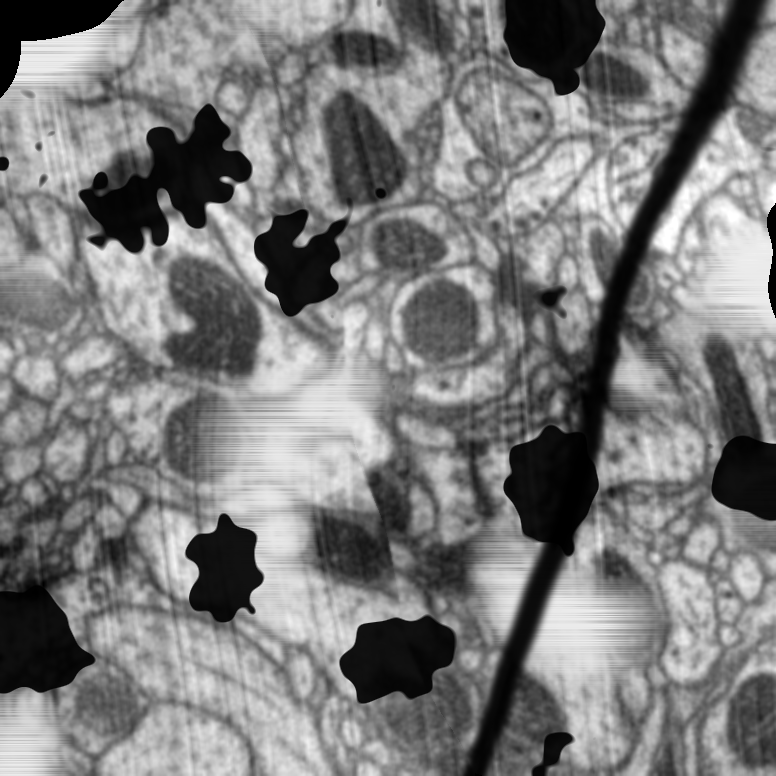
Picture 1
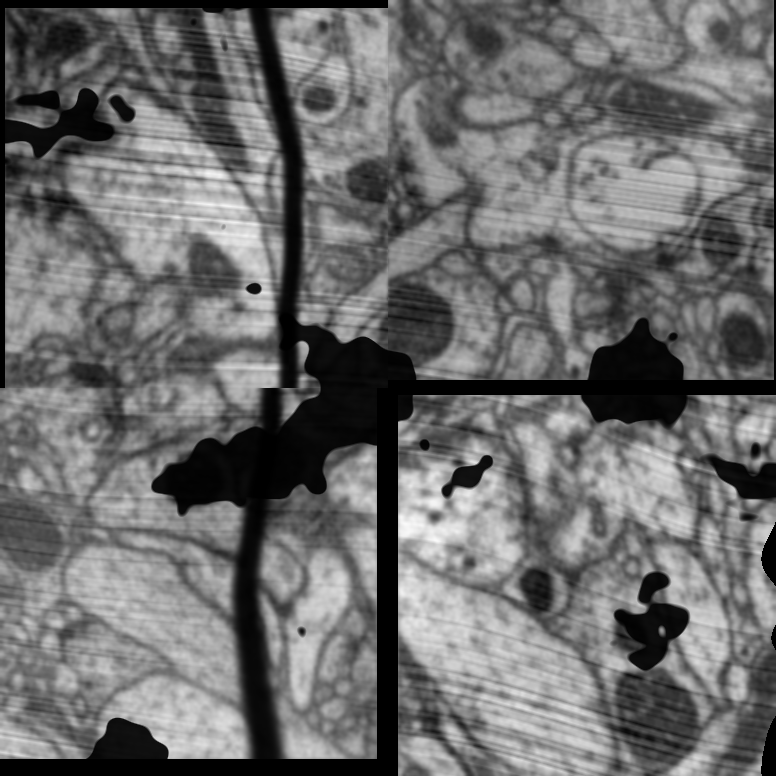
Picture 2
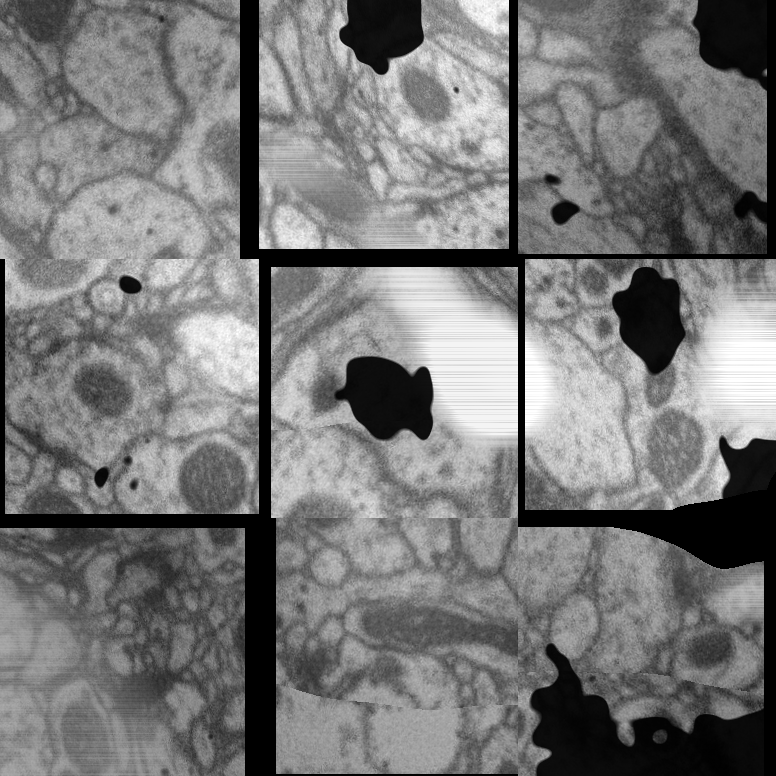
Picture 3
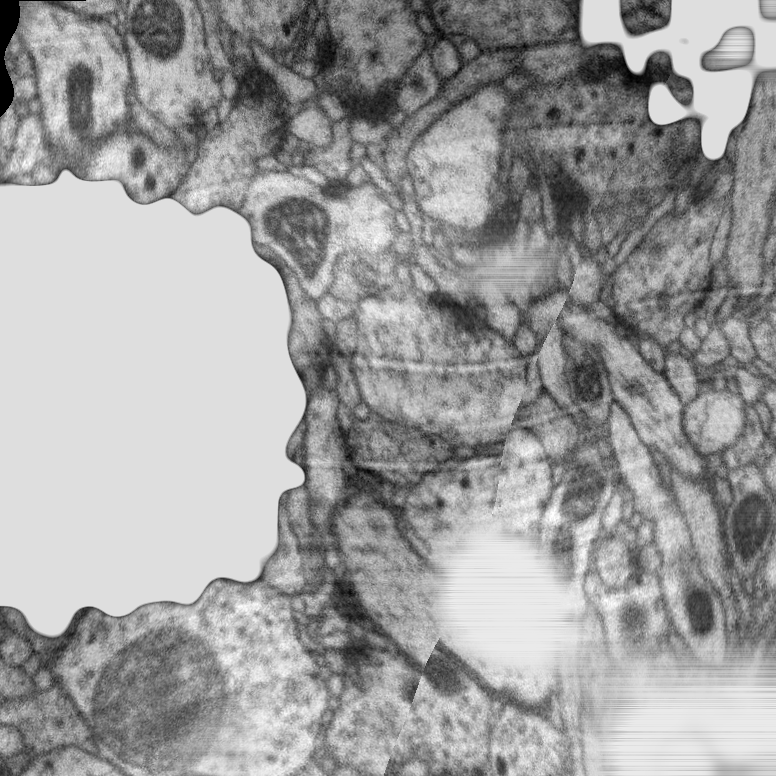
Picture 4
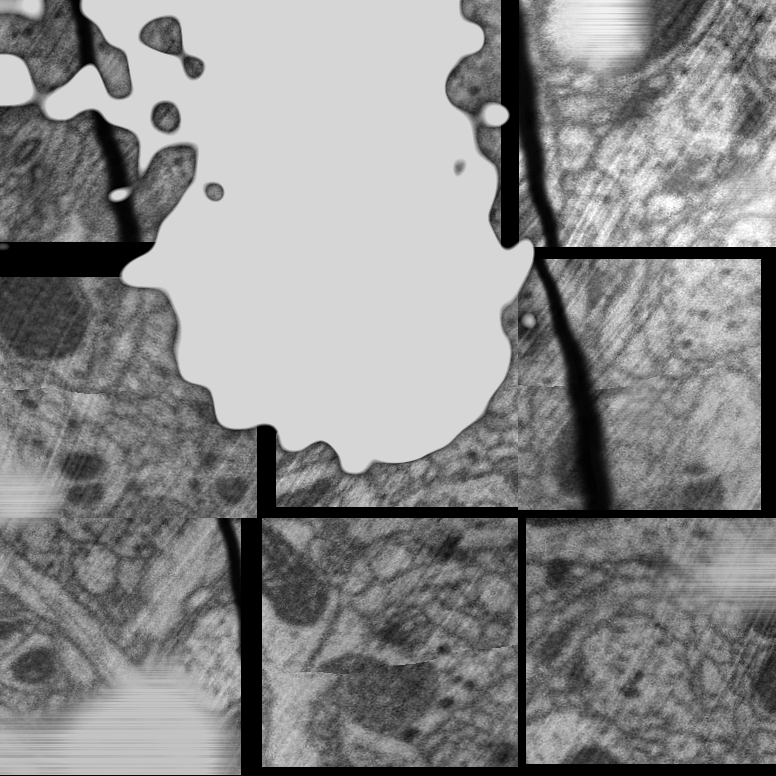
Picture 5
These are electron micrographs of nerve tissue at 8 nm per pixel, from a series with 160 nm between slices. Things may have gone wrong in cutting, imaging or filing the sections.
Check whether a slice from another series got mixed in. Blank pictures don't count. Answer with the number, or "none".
5

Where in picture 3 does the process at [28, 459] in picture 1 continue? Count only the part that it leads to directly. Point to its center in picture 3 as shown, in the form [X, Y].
[16, 465]

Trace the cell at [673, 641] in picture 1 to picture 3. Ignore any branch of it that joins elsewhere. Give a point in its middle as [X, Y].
[705, 273]

